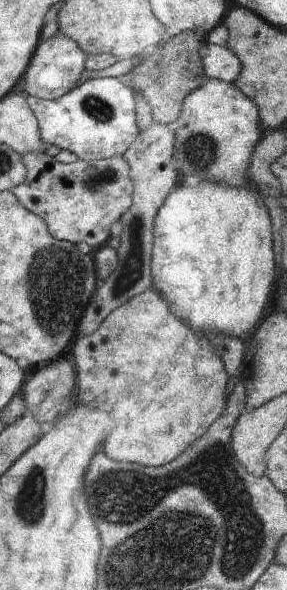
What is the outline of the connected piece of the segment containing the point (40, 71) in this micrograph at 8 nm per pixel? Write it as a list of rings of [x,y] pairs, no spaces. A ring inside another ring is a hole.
[[[58,32],[57,35],[53,35],[53,37],[40,43],[32,55],[30,65],[23,75],[25,90],[30,96],[55,100],[69,93],[79,83],[78,81],[85,70],[86,61],[87,55],[79,49],[79,45],[73,39],[69,39],[63,33]]]

